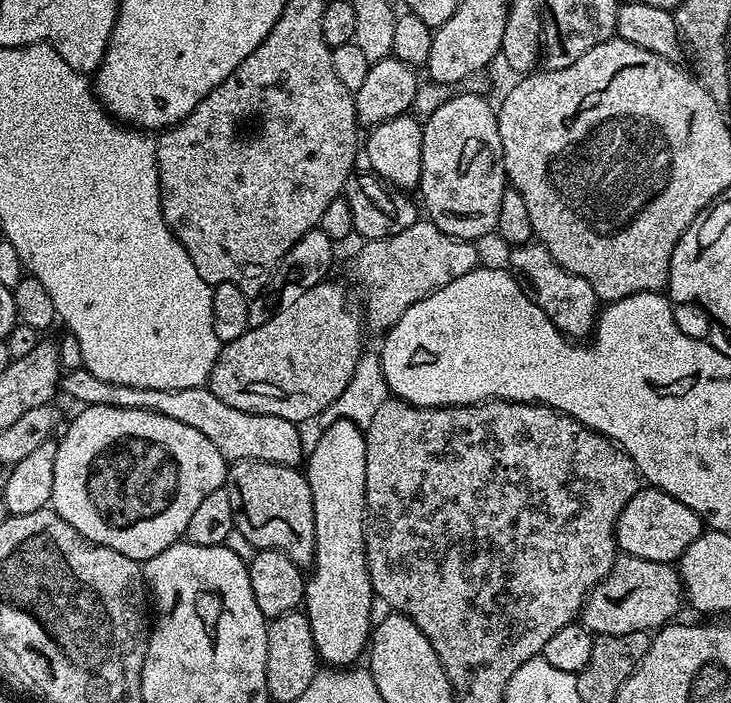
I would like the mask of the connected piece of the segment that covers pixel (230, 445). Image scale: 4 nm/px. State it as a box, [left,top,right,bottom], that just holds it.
[62,367,306,465]

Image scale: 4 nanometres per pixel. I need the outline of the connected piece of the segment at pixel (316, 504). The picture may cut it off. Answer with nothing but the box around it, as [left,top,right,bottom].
[302,420,374,666]

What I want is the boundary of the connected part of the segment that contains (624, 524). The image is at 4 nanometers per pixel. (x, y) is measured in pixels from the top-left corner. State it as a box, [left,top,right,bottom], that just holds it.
[616,486,702,562]

